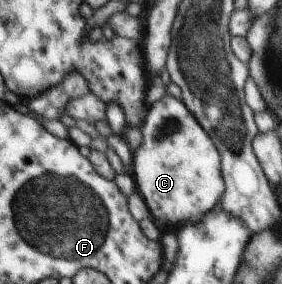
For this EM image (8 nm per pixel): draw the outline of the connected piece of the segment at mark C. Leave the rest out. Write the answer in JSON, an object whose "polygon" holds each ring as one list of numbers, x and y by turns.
{"polygon":[[167,94,150,106,144,124,141,128,142,143,132,153,131,172,136,182,137,192,146,202,150,214,155,220,167,222,175,229,183,224,199,218,199,214,209,212,221,205,226,184,222,175,221,157,218,148,211,137,193,116,193,113,185,106,181,99]]}

